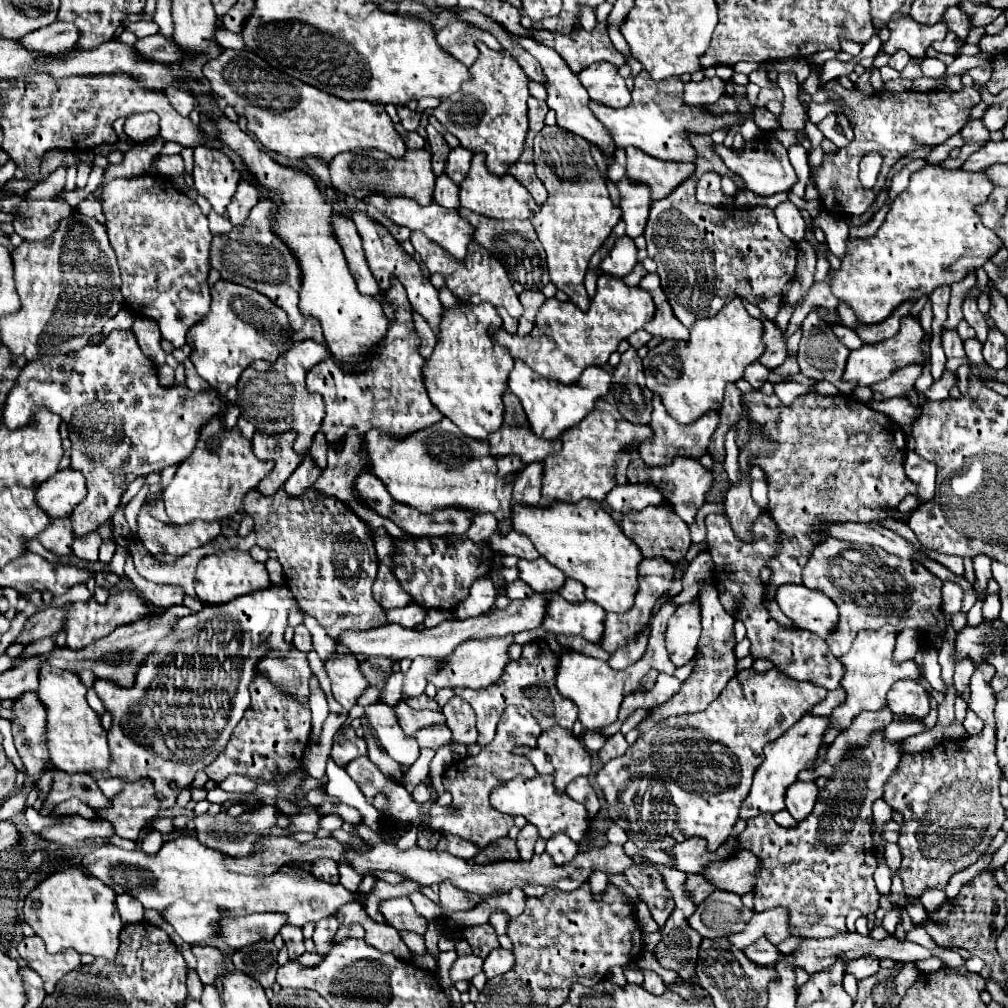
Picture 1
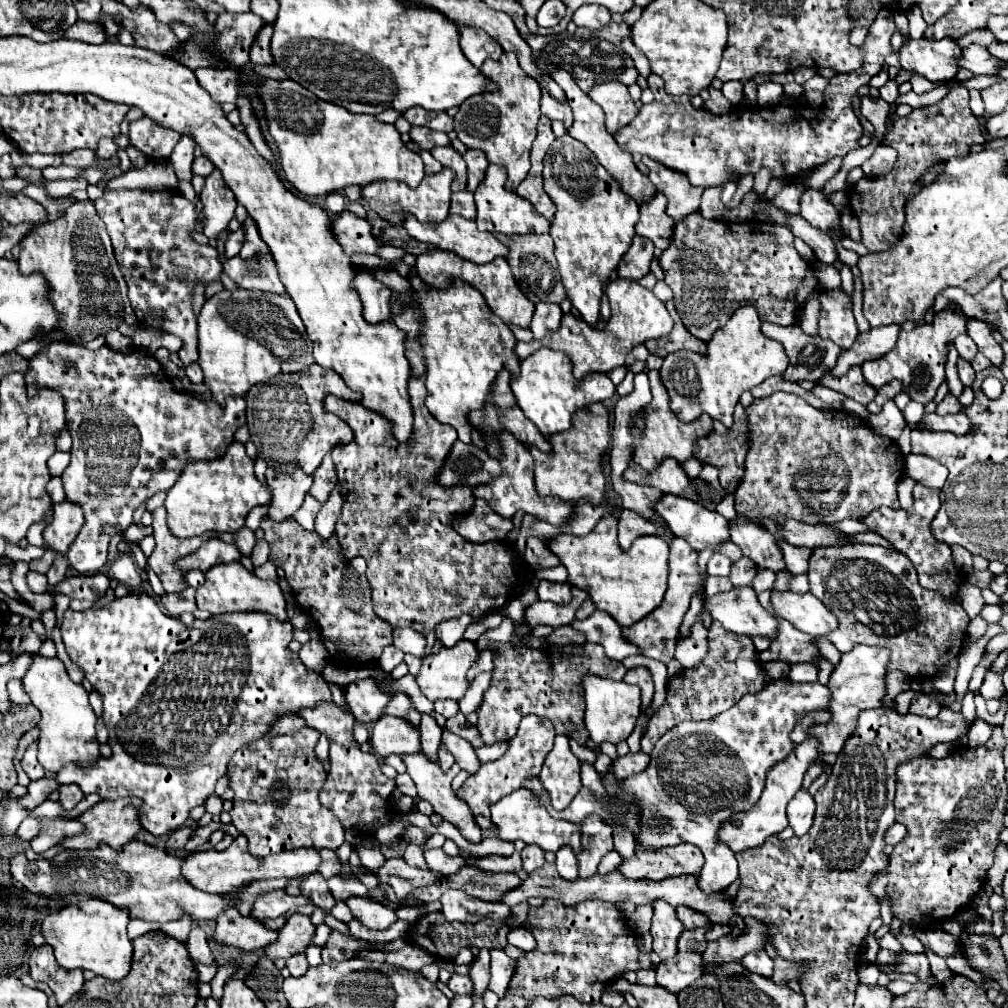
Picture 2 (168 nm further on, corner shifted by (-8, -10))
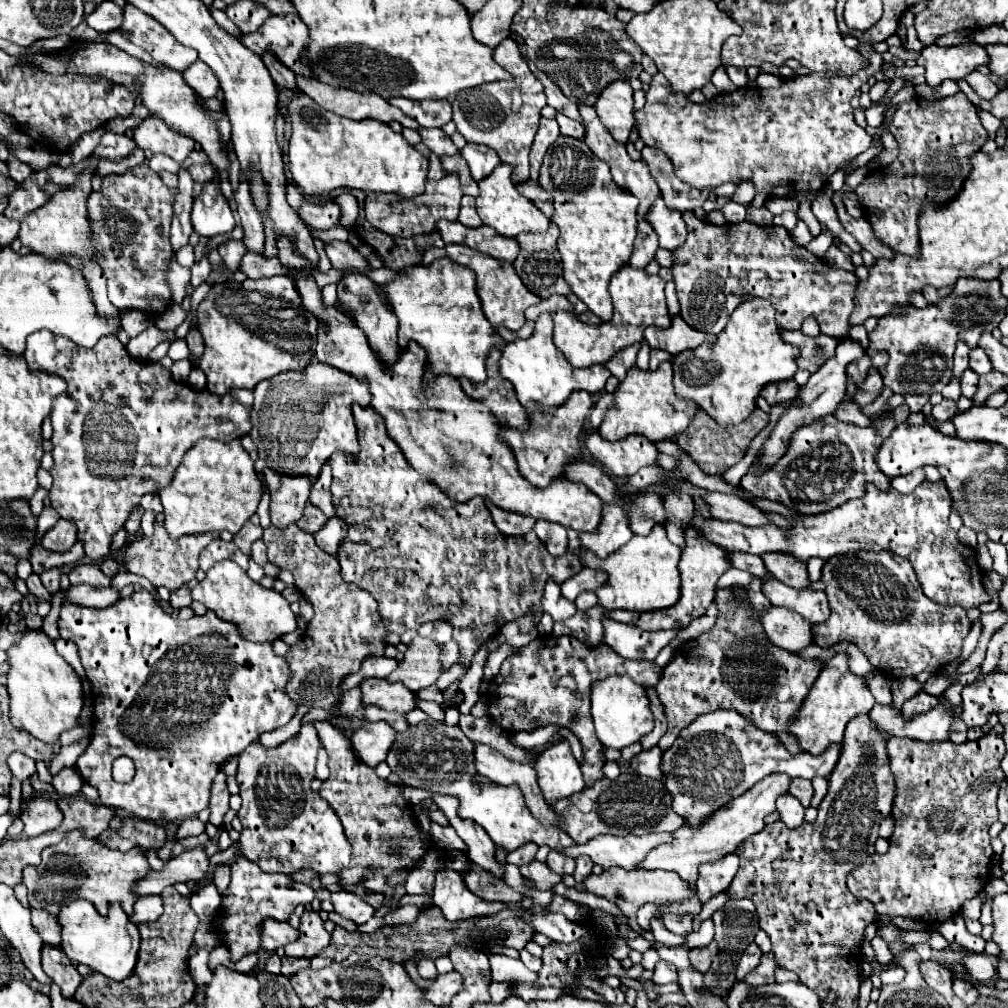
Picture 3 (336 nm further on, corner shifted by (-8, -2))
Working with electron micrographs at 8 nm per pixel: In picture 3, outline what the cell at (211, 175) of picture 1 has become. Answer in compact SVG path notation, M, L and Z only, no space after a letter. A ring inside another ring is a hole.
M215 181L203 185L203 193L193 203L191 223L199 237L227 235L235 229L235 217Z

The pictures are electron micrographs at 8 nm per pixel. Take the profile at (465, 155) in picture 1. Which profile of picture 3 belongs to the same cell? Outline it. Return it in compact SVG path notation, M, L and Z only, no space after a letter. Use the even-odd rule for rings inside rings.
M467 143L461 149L461 157L467 161L471 177L475 181L485 179L501 163L501 159L495 155L495 151L489 149L489 147L485 147L485 145L469 145Z

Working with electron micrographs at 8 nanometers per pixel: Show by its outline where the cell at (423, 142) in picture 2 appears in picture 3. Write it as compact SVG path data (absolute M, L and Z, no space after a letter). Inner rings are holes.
M421 129L421 139L423 143L437 155L437 157L445 157L445 155L457 155L459 149L453 145L453 141L441 131L441 129Z

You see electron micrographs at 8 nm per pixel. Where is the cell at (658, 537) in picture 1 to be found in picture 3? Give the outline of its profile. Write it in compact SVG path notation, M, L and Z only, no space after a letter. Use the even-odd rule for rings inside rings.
M617 505L603 507L603 521L597 533L579 533L581 549L593 551L599 559L605 559L607 555L615 553L631 537L633 537L633 531L629 529L625 509Z

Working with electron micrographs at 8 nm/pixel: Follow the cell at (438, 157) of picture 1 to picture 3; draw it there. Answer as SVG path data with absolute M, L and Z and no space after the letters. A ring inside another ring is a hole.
M453 155L453 157L443 157L443 171L445 173L457 173L461 183L463 185L475 185L475 181L471 179L471 173L469 173L469 167L465 163L465 159L461 155Z

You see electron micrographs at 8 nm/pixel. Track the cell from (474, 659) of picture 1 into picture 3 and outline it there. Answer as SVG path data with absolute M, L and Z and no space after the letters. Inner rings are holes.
M417 635L407 645L407 651L403 653L403 659L399 661L397 669L385 679L389 683L401 681L411 691L421 691L431 687L437 681L439 673L439 647L433 641Z

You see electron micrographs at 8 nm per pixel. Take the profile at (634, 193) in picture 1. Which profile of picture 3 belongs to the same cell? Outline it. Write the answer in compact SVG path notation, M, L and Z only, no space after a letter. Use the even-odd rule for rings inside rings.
M657 199L657 203L651 207L647 221L659 235L659 247L661 249L677 249L679 245L685 243L687 237L687 227L679 211L665 207L663 199Z

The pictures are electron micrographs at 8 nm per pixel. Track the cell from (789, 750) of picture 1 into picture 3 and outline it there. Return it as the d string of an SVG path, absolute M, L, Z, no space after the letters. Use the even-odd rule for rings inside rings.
M773 773L773 775L765 777L761 783L757 783L755 787L751 787L745 795L739 795L737 799L731 799L725 807L717 809L711 815L711 819L707 819L701 827L693 829L687 823L681 825L673 833L671 843L663 843L663 845L655 847L653 851L649 851L649 855L641 863L641 869L647 869L647 871L655 871L655 869L673 871L681 879L685 879L687 883L695 885L699 863L717 861L717 859L733 853L741 841L745 841L747 837L759 833L765 827L763 817L775 811L775 801L777 801L777 797L787 793L789 783L791 783L791 777L787 777L783 773Z

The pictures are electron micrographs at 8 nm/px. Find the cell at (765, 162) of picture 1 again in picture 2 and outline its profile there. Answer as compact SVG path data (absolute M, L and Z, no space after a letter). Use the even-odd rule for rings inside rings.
M807 187L799 197L801 215L813 225L823 231L835 229L839 233L839 213L837 209L825 199L825 195L813 187Z

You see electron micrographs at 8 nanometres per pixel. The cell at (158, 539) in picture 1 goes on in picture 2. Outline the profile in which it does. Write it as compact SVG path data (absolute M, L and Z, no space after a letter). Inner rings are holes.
M209 539L195 553L189 553L189 555L177 559L177 567L181 567L183 571L199 569L205 573L209 567L213 567L219 561L221 563L239 561L239 557L241 557L241 553L237 551L235 545L227 545L221 539Z

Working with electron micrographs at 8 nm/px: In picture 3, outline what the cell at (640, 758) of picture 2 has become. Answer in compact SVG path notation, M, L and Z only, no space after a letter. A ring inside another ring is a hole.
M659 747L641 751L633 761L631 767L637 775L643 777L651 777L651 779L663 779L663 771L661 771L661 755L663 751Z

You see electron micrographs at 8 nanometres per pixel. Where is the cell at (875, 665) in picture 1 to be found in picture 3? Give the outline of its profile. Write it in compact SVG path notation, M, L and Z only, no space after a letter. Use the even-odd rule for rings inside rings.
M839 653L821 669L817 683L811 687L805 703L801 705L801 711L797 711L797 719L793 719L787 733L791 733L797 739L801 751L807 751L811 755L821 755L829 743L843 741L845 727L851 719L869 713L873 705L875 699L867 689L865 679L853 675L847 669L847 655Z

